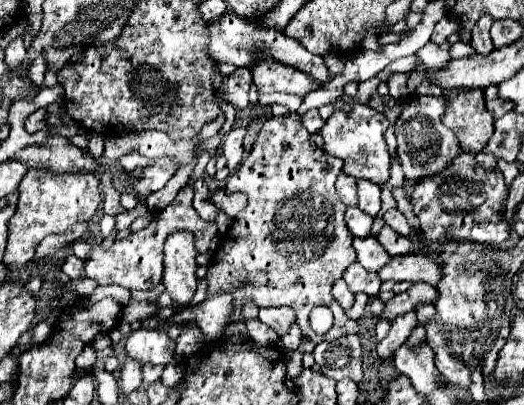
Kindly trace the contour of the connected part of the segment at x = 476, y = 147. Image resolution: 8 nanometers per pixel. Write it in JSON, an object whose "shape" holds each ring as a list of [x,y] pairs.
{"shape":[[[446,90],[446,114],[444,114],[444,126],[448,126],[460,140],[460,146],[464,152],[478,154],[484,150],[486,142],[490,140],[494,126],[494,118],[484,106],[484,92],[482,90]]]}

